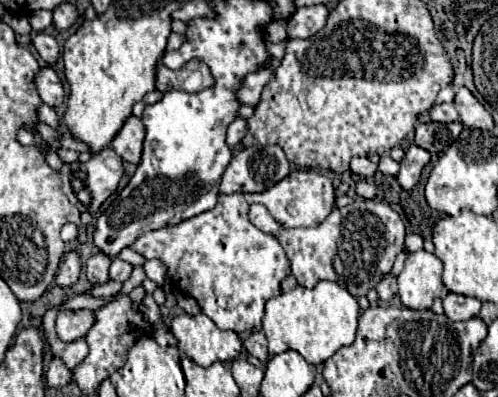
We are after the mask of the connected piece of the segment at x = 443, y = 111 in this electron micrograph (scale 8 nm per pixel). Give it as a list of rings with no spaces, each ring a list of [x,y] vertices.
[[[442,103],[442,105],[434,105],[430,109],[430,117],[432,121],[438,121],[438,123],[452,123],[452,121],[460,121],[460,115],[454,107],[454,103]]]

